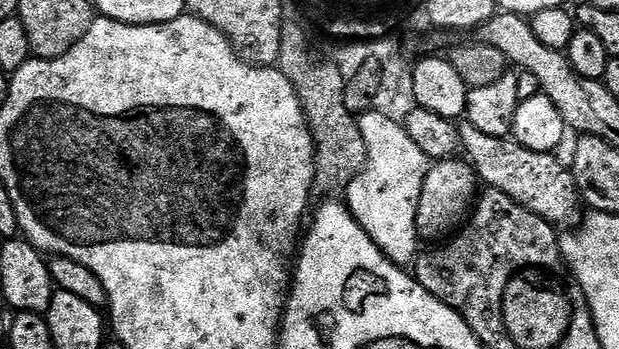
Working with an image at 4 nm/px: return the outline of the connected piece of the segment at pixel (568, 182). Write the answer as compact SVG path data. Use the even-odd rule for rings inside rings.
M471 127L464 131L465 136L463 132L459 140L463 152L465 148L464 159L476 172L476 179L482 185L485 183L486 189L507 194L507 198L558 229L568 229L578 221L578 188L570 169L560 165L554 153L527 150L512 138L488 136Z

